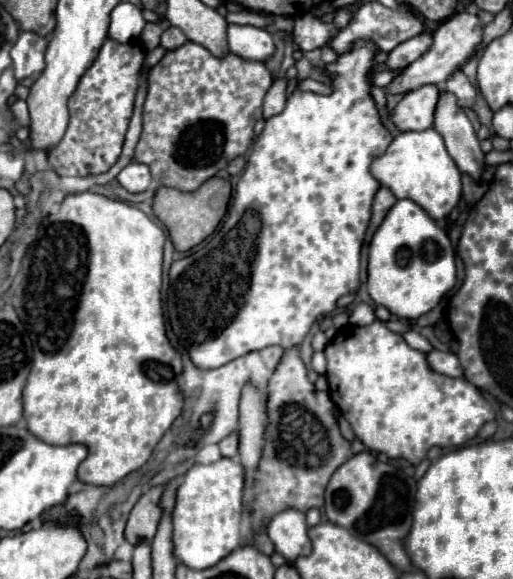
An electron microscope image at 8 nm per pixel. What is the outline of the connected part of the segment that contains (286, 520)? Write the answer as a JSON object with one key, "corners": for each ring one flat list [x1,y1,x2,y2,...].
{"corners":[[284,510,276,514,268,524,268,536,276,552,282,554,288,562,308,556,312,550,306,516,298,510]]}

